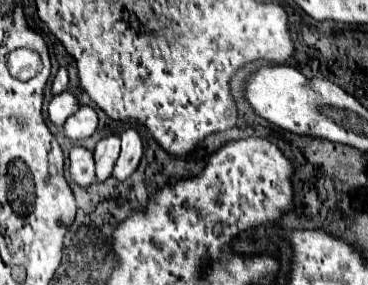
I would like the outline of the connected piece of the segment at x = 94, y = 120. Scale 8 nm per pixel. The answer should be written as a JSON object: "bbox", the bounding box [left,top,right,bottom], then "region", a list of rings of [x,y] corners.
{"bbox":[64,105,98,141],"region":[[[82,105],[72,117],[68,117],[68,121],[64,123],[64,133],[68,139],[80,141],[90,137],[98,127],[98,115],[96,109],[90,105]]]}

